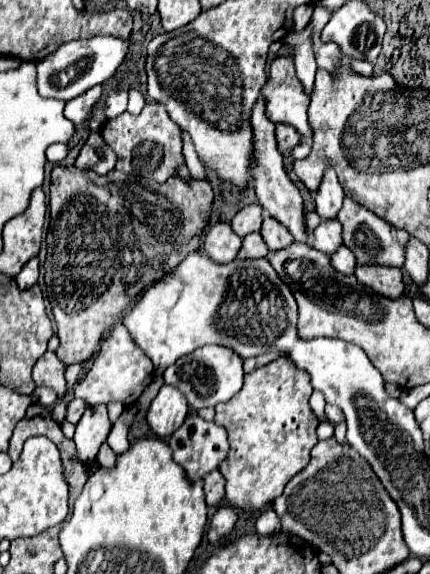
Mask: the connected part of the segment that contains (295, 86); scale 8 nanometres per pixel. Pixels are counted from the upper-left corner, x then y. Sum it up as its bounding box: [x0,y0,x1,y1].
[261,56,311,136]

